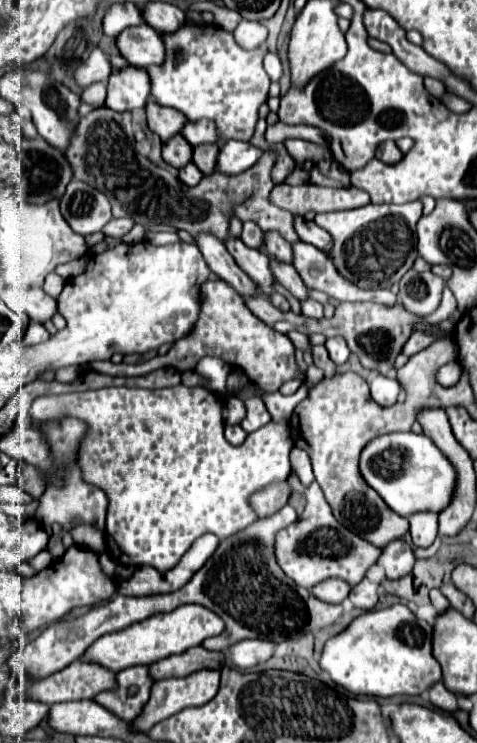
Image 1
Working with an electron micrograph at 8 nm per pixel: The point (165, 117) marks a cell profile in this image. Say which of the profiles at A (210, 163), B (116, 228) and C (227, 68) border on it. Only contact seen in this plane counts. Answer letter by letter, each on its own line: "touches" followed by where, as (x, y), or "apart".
A: apart
B: apart
C: touches (170, 107)

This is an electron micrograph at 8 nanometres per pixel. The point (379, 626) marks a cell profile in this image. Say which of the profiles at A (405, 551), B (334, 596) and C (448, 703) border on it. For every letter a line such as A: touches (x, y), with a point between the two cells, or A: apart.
A: apart
B: apart
C: touches (433, 683)

